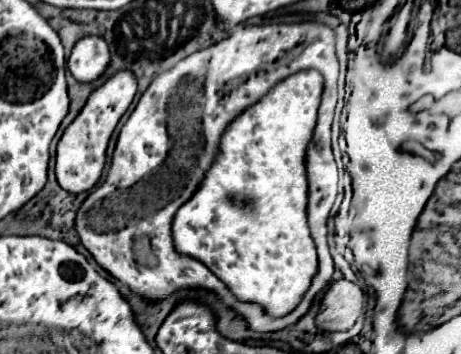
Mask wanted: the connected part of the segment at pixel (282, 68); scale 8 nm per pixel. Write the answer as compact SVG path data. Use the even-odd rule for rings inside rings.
M324 22L248 24L156 76L118 134L106 180L86 196L76 214L76 234L98 266L150 304L162 302L178 290L214 292L228 308L246 320L246 328L254 332L278 332L306 316L314 296L330 286L334 274L334 262L326 242L326 220L338 188L338 168L330 148L330 126L338 92L338 58L334 46L336 34ZM306 68L320 70L324 76L318 124L306 154L310 182L308 224L318 248L320 272L300 306L288 314L288 318L264 318L258 306L236 302L206 266L200 266L200 262L192 258L180 258L176 250L172 250L168 222L172 222L176 206L192 196L212 158L216 158L218 140L228 120L260 100L276 82Z

